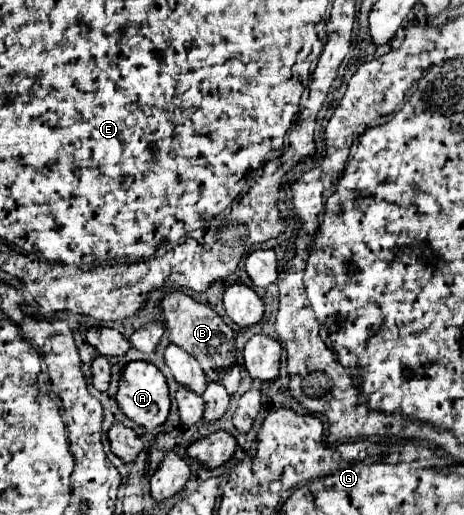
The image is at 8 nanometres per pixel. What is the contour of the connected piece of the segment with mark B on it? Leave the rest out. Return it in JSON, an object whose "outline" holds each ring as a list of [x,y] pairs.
{"outline":[[[171,291],[167,293],[161,303],[161,313],[165,317],[165,329],[169,331],[171,343],[179,345],[181,349],[185,349],[187,353],[191,353],[201,369],[205,371],[207,379],[219,381],[227,387],[229,393],[235,393],[241,381],[241,373],[239,373],[239,355],[237,355],[237,347],[235,347],[235,331],[207,305],[195,301],[193,297],[181,293],[181,291]]]}

